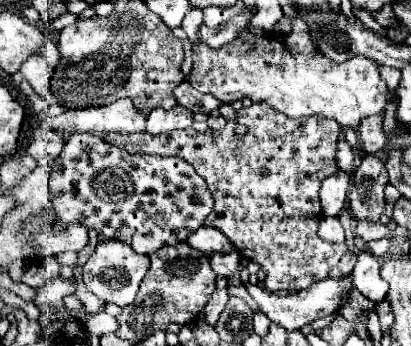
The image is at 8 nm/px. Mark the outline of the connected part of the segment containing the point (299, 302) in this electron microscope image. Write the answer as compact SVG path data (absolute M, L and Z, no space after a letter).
M344 276L344 278L324 278L304 290L298 290L298 292L292 292L288 296L284 294L270 294L266 290L262 290L260 286L256 284L246 284L246 290L248 294L256 300L256 304L260 306L260 310L274 322L274 324L280 324L284 326L286 330L298 330L306 324L312 324L314 320L318 318L326 318L330 314L338 314L340 308L344 306L346 302L346 296L354 290L352 286L352 278L350 276Z

